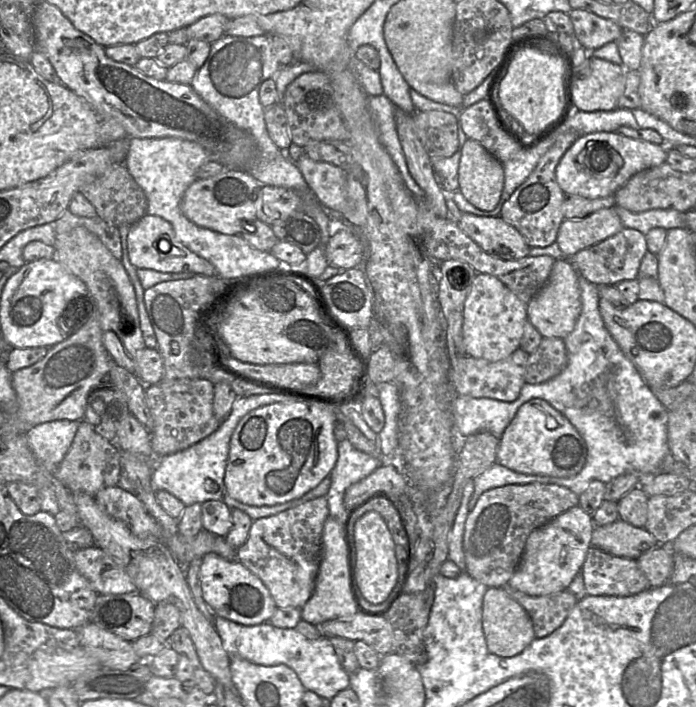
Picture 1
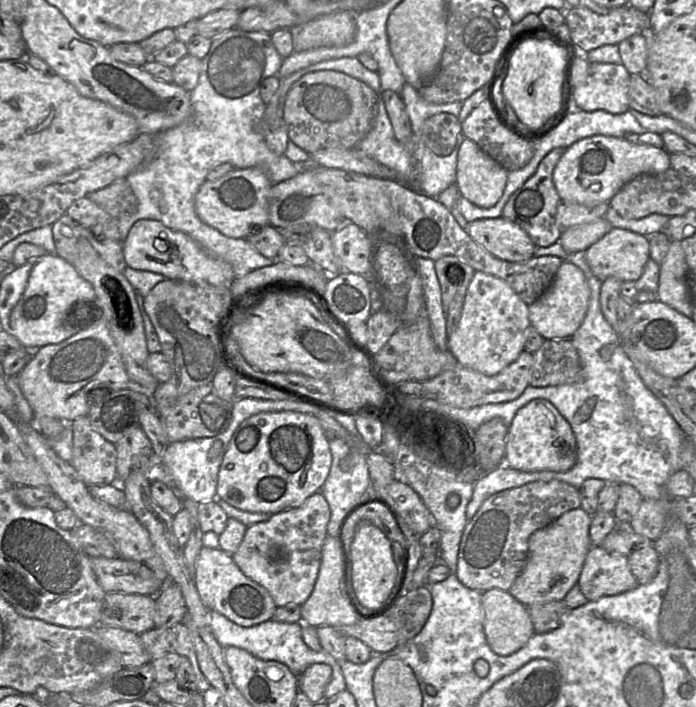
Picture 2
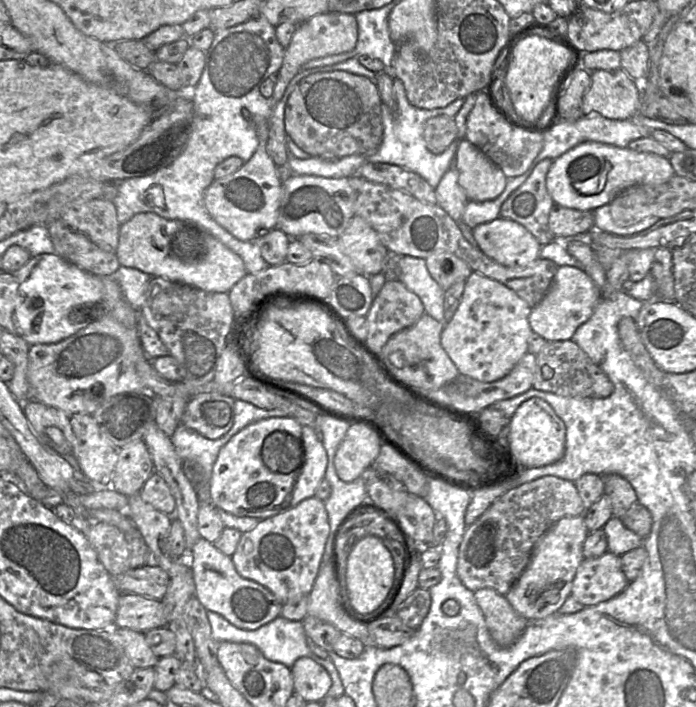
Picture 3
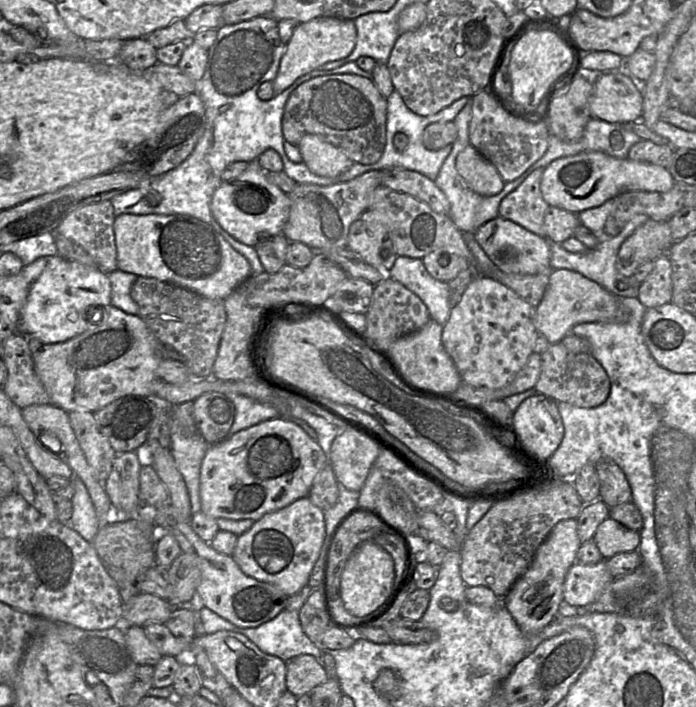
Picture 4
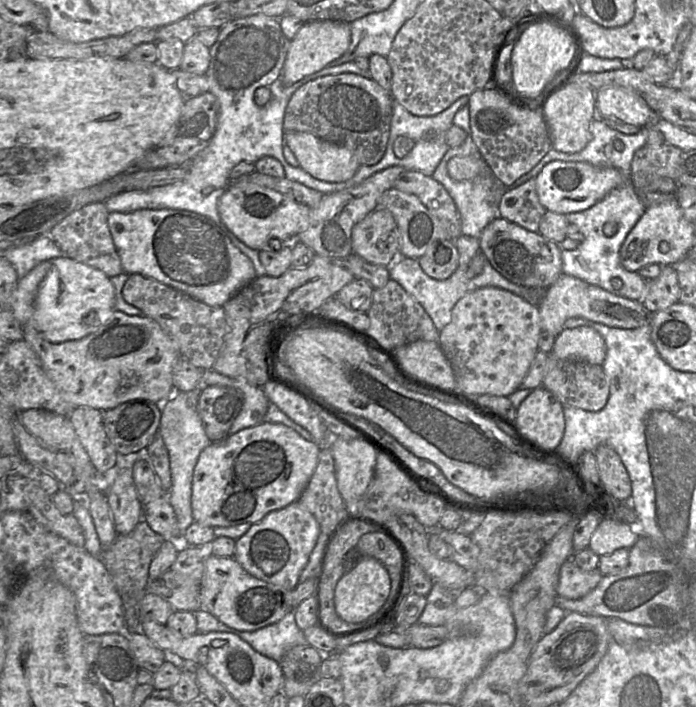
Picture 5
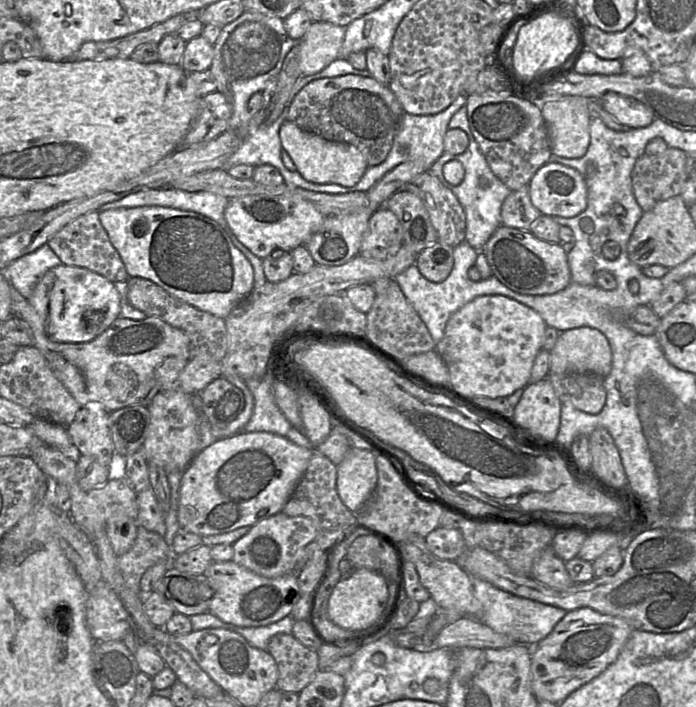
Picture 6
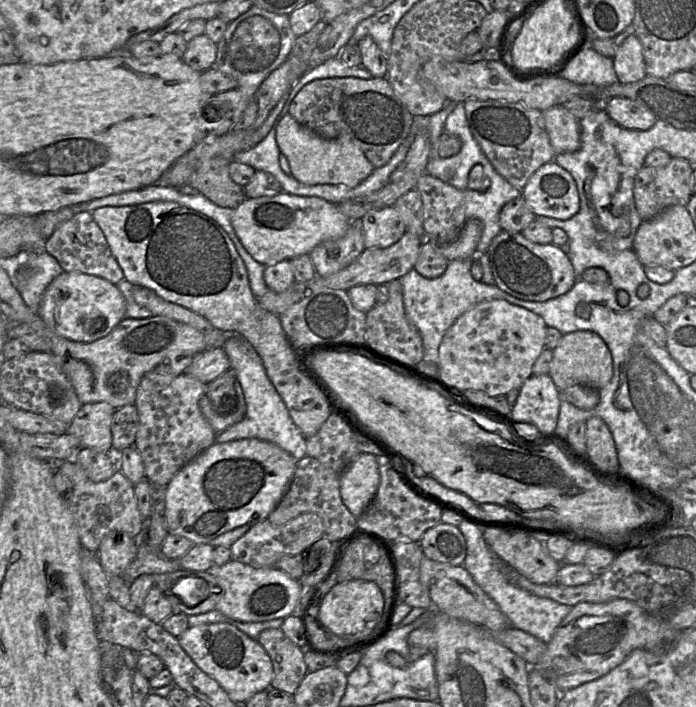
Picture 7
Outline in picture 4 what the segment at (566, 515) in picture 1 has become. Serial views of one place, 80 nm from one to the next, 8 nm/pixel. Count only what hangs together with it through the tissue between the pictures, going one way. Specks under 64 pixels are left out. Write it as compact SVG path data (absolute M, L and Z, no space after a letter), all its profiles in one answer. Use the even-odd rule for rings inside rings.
M567 519L558 522L536 550L527 570L509 592L500 598L525 635L538 633L558 615L559 606L563 601L565 577L570 567L576 562L580 545L577 520Z

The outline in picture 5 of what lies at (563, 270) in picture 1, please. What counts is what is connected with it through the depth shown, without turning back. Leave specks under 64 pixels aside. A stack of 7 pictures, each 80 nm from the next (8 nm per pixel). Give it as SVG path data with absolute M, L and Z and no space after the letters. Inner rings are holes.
M563 273L547 288L538 309L542 331L547 331L555 337L564 330L564 323L570 318L585 318L608 327L636 329L649 324L651 315L640 301L616 296L598 286Z

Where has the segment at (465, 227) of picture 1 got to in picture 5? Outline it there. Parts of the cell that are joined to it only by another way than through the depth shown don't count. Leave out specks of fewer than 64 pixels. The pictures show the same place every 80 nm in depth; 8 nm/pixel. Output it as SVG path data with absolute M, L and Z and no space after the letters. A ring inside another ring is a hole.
M496 217L483 229L479 244L480 251L492 267L514 284L534 290L547 290L562 274L559 244L504 218Z

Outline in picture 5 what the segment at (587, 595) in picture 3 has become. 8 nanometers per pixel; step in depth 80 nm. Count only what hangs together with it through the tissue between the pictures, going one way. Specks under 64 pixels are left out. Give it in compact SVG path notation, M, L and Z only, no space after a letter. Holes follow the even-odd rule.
M571 559L560 568L557 585L557 596L568 599L579 599L592 591L603 578L598 569L582 571Z

